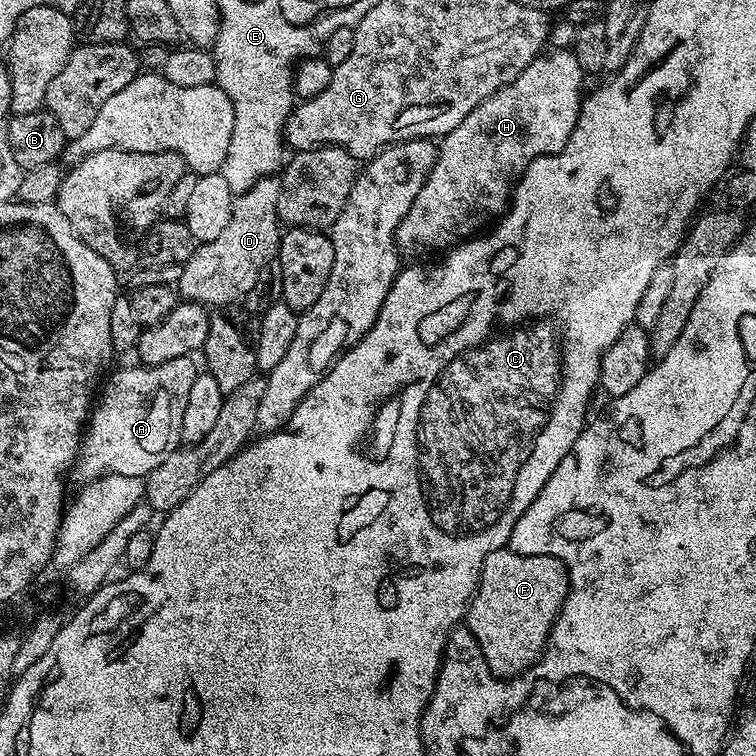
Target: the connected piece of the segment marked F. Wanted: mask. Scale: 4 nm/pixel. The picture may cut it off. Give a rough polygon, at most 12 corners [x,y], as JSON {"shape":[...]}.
{"shape":[[486,556],[464,622],[495,676],[532,667],[568,596],[565,564]]}

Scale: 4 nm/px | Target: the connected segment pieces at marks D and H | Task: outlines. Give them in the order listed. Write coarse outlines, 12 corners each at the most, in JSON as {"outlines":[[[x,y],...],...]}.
{"outlines":[[[280,182],[233,199],[197,244],[178,292],[205,306],[247,297],[280,251]],[[567,47],[439,141],[396,247],[449,246],[508,211],[578,122]]]}

